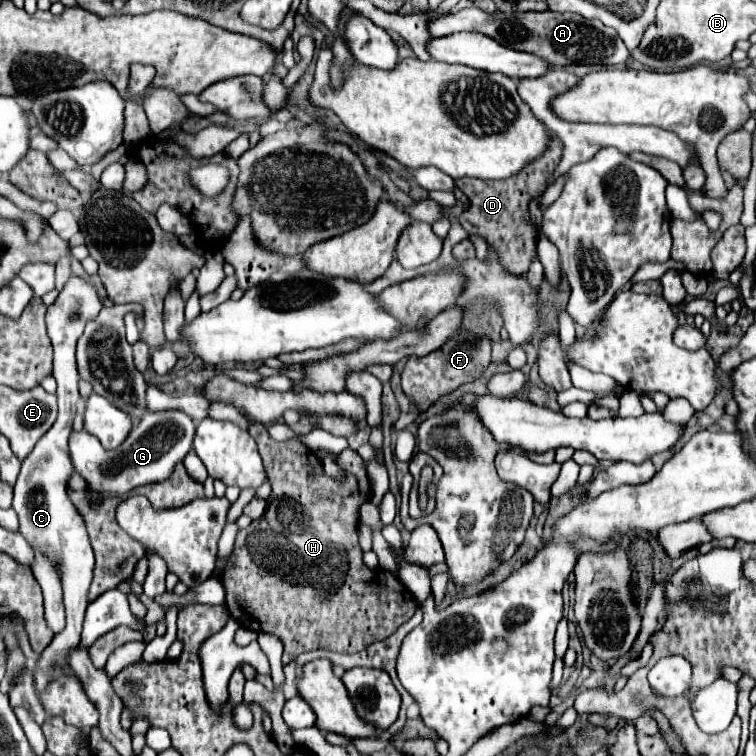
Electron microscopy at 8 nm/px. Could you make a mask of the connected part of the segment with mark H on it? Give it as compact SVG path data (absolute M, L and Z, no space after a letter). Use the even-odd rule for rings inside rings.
M251 421L249 425L249 433L251 437L257 441L257 447L259 447L259 453L263 457L263 465L265 465L265 471L267 471L267 477L271 481L271 495L267 499L267 509L265 513L255 519L247 529L241 529L237 533L237 539L235 539L235 547L233 547L233 553L229 555L223 571L221 571L221 585L225 589L225 607L229 611L231 617L235 617L239 621L241 627L253 627L253 623L259 625L259 631L263 633L271 633L275 637L279 637L285 645L285 651L283 651L283 663L291 663L295 657L299 657L301 653L305 651L313 651L313 649L329 649L329 651L335 651L335 653L357 653L361 649L365 649L367 645L371 645L373 641L381 641L381 639L387 639L389 635L393 635L405 621L409 621L413 617L413 613L419 609L419 603L417 599L409 593L409 589L403 585L403 581L399 577L395 577L393 573L385 571L385 569L377 569L377 571L371 571L367 569L367 565L361 561L361 547L359 547L359 539L357 539L357 529L359 529L359 507L361 503L365 501L371 501L371 481L367 477L367 469L365 469L365 461L357 455L357 451L353 449L345 449L339 453L337 457L337 465L345 471L345 479L343 481L337 481L337 479L331 479L325 469L323 469L323 463L321 459L311 451L307 449L303 443L299 441L273 441L267 433L267 427L265 425L257 425ZM365 589L367 589L367 623L365 623L365 607L363 607L363 601L365 601Z

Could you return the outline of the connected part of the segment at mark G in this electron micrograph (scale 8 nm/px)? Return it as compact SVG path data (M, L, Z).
M157 411L145 413L117 451L105 451L97 437L85 431L72 431L69 449L75 471L89 483L93 491L111 497L123 497L139 485L167 479L173 473L175 465L181 463L193 449L193 433L195 423L183 411Z

